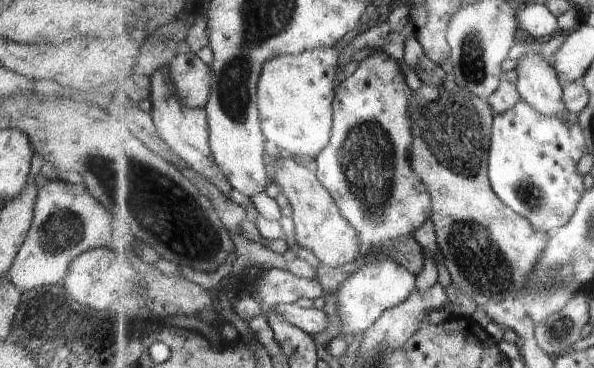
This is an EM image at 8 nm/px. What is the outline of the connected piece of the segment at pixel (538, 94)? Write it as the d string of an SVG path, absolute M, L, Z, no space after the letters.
M530 51L518 61L518 89L523 99L529 101L543 114L566 113L564 86L555 67L541 51Z

